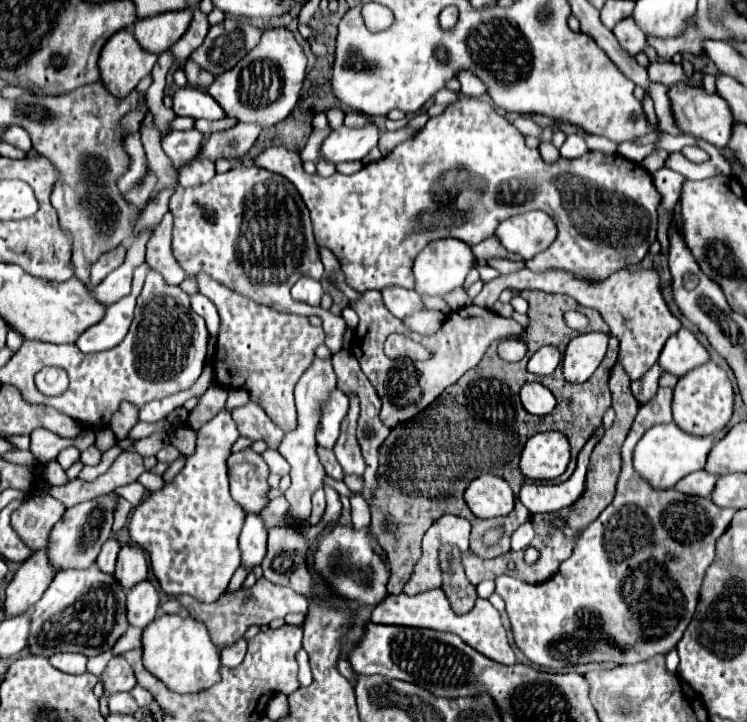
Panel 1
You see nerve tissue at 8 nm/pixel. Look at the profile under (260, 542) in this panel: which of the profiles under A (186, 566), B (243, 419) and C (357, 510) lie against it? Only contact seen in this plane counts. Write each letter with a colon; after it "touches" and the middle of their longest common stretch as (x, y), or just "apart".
A: touches (238, 540)
B: apart
C: apart

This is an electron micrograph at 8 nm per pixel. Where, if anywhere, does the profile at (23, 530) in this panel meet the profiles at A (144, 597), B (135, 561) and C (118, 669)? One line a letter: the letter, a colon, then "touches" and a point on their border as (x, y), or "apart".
A: apart
B: apart
C: apart

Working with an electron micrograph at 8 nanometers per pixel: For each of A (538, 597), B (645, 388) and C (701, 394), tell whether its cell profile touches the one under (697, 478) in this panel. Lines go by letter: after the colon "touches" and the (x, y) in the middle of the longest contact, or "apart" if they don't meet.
A: touches (690, 494)
B: apart
C: apart

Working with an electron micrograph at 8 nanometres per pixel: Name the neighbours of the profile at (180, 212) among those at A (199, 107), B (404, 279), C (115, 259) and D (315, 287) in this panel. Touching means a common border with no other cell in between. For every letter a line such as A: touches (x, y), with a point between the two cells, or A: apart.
A: apart
B: touches (298, 192)
C: apart
D: touches (299, 300)

